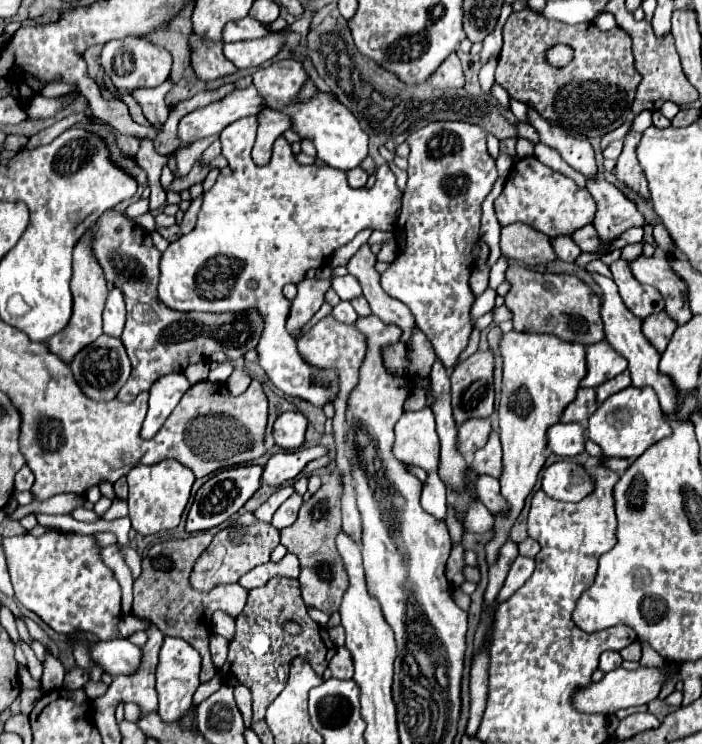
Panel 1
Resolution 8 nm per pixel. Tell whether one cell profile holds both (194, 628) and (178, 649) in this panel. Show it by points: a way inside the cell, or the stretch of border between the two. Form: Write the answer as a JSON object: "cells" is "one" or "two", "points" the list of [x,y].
{"cells":"two","points":[[164,636],[182,638],[183,640],[186,640],[197,652],[199,652],[202,658],[202,666],[200,669],[200,683]]}

